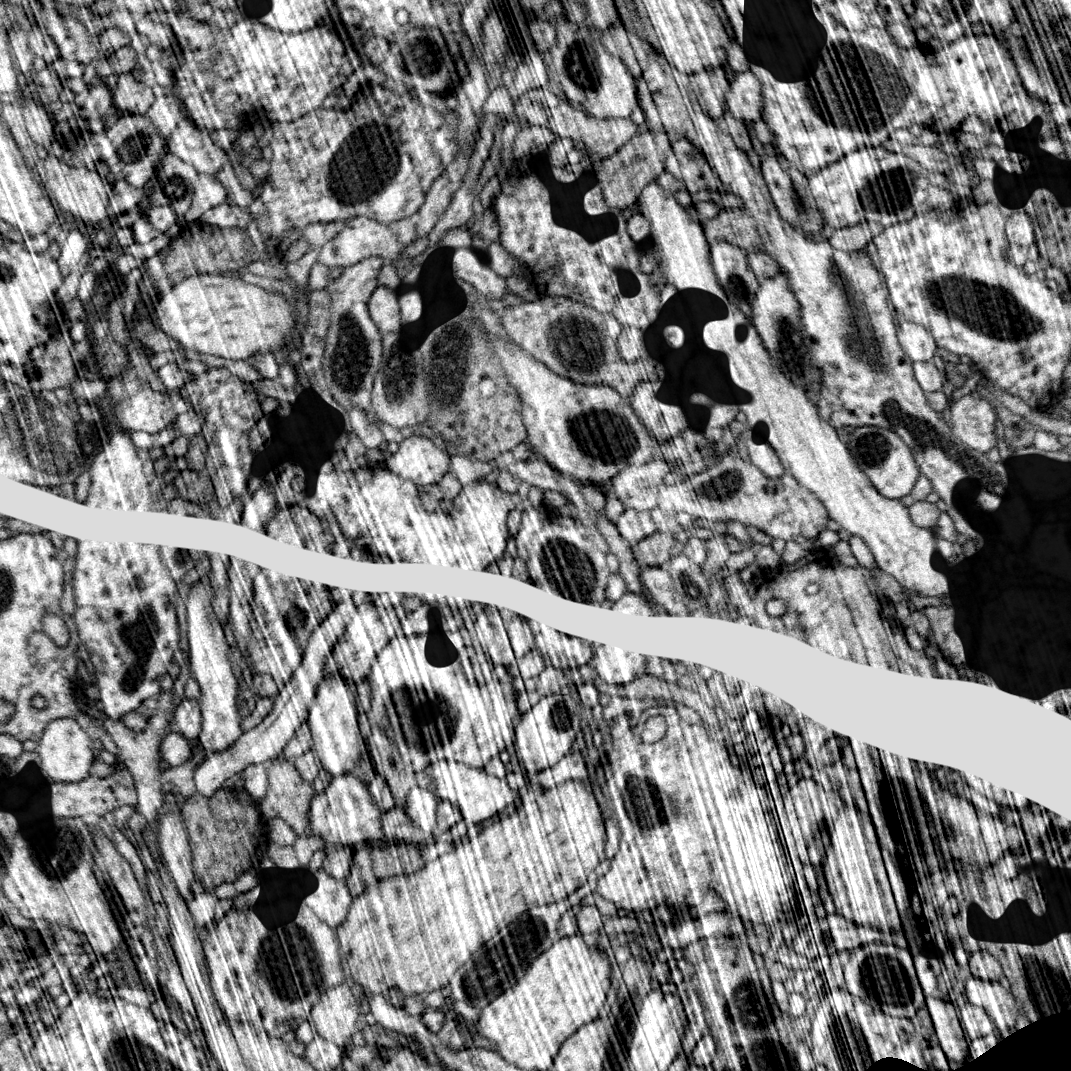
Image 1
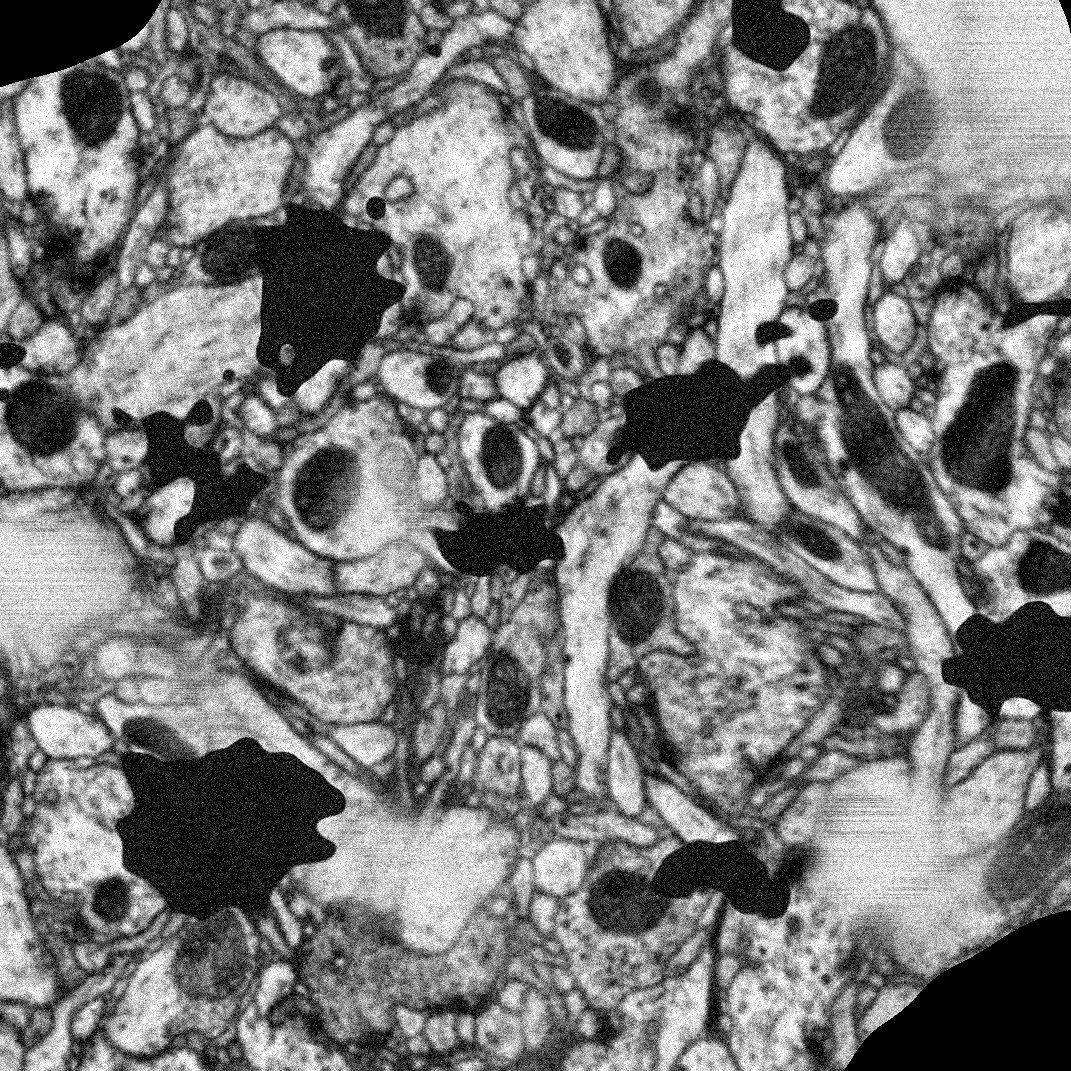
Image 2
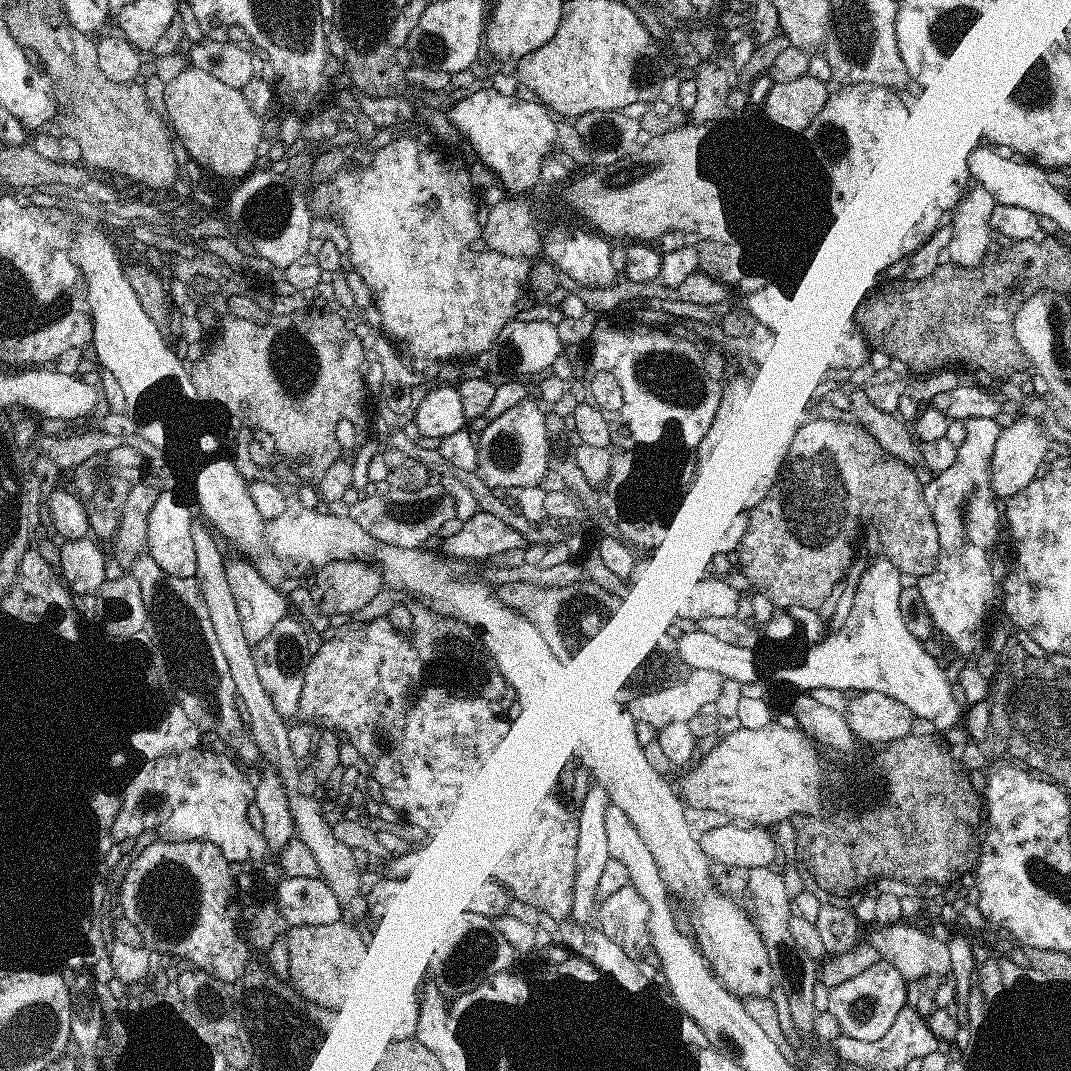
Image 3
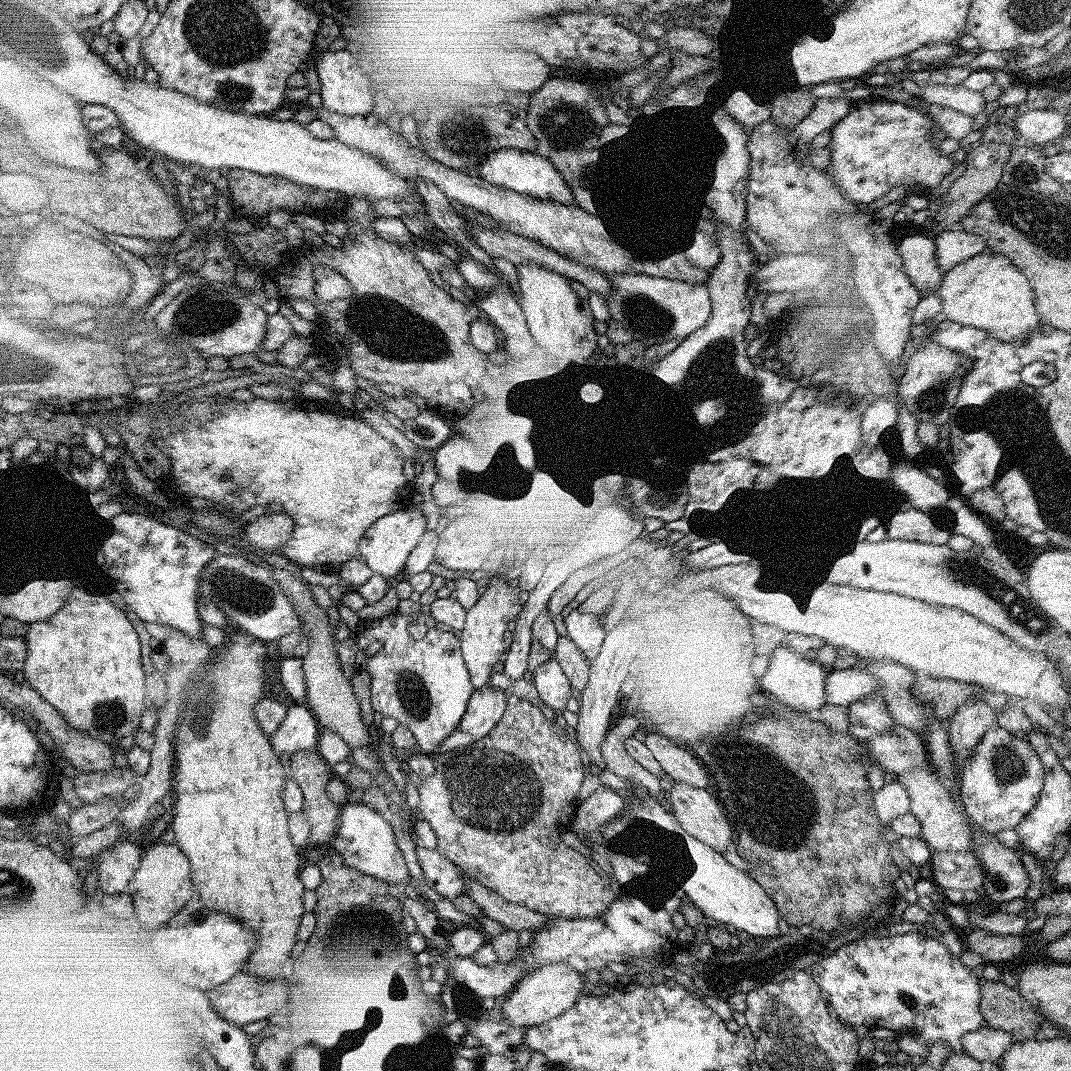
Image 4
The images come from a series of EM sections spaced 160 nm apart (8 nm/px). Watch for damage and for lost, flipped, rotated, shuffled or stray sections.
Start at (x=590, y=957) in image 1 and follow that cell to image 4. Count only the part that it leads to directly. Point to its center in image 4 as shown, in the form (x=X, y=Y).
(x=87, y=661)

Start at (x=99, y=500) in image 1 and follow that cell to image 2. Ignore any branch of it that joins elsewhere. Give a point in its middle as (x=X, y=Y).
(x=169, y=742)

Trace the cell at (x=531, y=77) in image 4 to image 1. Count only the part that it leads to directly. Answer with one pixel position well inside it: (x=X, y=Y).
(x=973, y=420)

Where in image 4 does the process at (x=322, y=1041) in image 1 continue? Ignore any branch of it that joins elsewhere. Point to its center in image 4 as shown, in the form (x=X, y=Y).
(x=117, y=866)

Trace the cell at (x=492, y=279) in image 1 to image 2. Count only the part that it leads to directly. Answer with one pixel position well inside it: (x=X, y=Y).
(x=625, y=772)

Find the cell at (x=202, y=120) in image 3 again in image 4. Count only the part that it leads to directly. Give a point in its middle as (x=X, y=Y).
(x=77, y=270)

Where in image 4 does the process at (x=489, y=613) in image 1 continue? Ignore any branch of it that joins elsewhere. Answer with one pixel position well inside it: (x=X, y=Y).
(x=450, y=611)

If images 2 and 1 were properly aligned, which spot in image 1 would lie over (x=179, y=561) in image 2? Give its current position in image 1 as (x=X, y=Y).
(x=275, y=775)

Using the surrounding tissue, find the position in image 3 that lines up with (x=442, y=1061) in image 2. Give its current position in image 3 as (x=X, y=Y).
(x=903, y=932)

